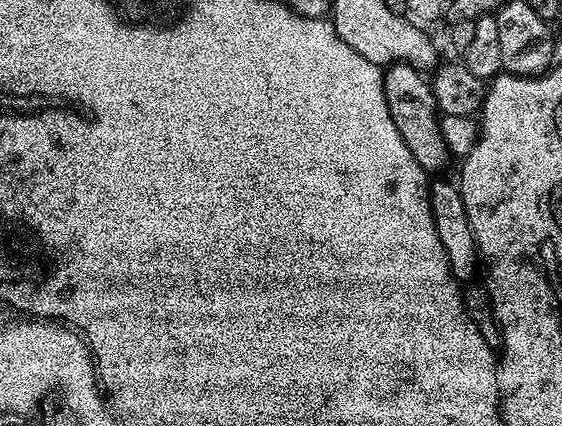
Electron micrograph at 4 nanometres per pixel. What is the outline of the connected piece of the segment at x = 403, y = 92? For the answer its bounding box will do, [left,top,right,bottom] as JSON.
[382,61,448,171]

